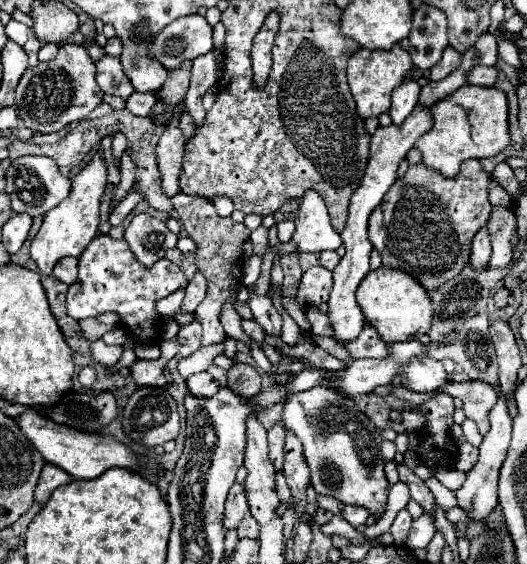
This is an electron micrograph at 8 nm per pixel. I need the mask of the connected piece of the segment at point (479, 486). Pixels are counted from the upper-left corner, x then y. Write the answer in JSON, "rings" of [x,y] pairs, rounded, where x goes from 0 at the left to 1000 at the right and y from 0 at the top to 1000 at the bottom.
{"rings":[[[947,702],[943,716],[928,730],[928,745],[932,745],[932,762],[928,762],[928,770],[917,777],[917,784],[909,791],[909,819],[886,840],[882,858],[863,872],[867,897],[879,901],[882,908],[890,908],[890,915],[898,922],[909,922],[909,926],[917,926],[917,918],[924,918],[932,911],[932,904],[947,894],[943,890],[943,840],[947,840],[947,830],[951,830],[951,823],[958,816],[966,780],[970,780],[970,738],[966,738],[966,727],[962,727],[958,702]]]}

